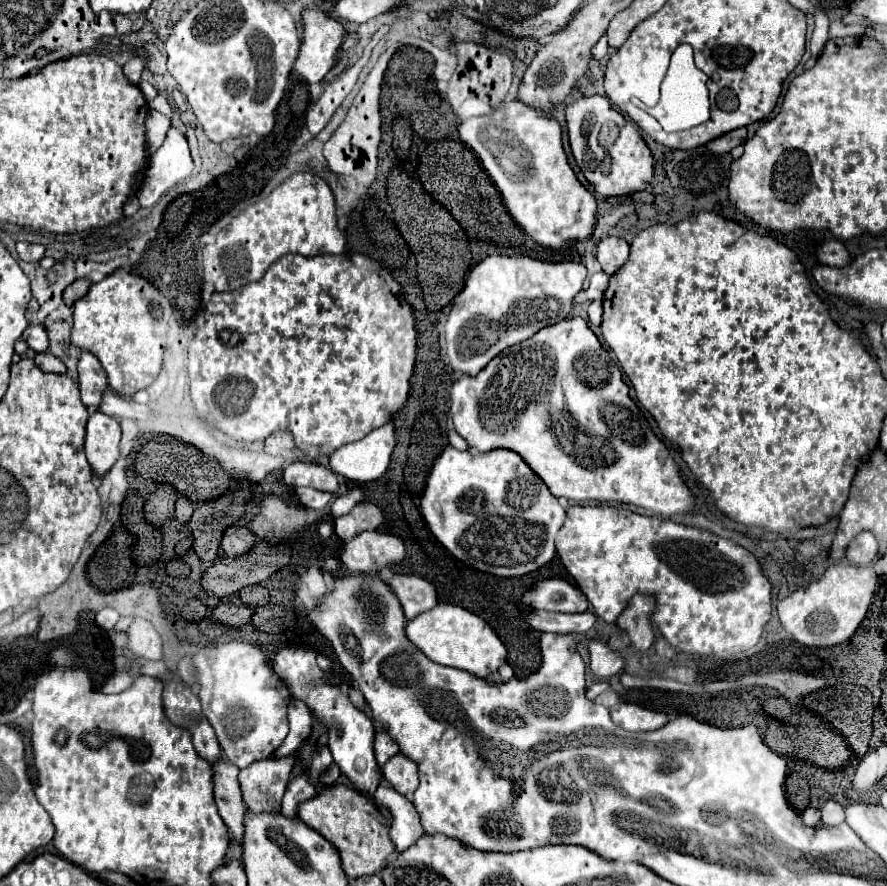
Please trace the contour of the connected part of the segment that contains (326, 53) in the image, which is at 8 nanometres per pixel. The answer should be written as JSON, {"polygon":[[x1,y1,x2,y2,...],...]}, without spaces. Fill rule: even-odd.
{"polygon":[[309,7,301,11,301,27,303,27,303,41,299,49,299,57,295,61,295,79,301,79,307,85,319,83,335,65,337,65,337,53,345,35,345,27,339,19,331,17,327,11,321,11,317,7]]}

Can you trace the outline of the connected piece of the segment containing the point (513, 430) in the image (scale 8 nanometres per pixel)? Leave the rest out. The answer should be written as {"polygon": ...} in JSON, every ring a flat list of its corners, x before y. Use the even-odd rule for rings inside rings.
{"polygon":[[581,317,559,321,559,323,551,325,551,327,541,329,533,337,521,341,519,345,507,347,503,353,499,353,495,359,491,359,491,363,487,363,487,367,475,377,469,377,469,375,459,377,453,383,453,391,451,391,451,399,449,401,451,401,451,417,453,417,453,423,455,423,455,429,469,443,469,447,477,447,481,453,487,453,487,451,493,451,493,449,511,449,511,451,519,453,523,457,523,461,543,479,543,483,549,487,549,491,555,497,565,497,565,499,576,502,609,503,609,501,617,501,617,503,629,503,629,505,637,505,637,507,649,509,649,511,665,515,665,517,685,515,695,505,689,489,685,487,685,483,679,477,675,461,667,455,665,445,651,431,651,427,649,427,647,419,643,417,643,413,639,411,639,407,631,401,629,387,623,383,619,367,609,357,609,353,601,347,597,335,589,329,587,321,581,319]]}

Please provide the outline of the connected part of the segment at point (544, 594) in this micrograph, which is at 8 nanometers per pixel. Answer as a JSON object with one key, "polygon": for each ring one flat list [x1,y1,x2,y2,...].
{"polygon":[[545,579,523,595,523,603,535,609,549,609,561,613,587,611,587,597,565,579]]}

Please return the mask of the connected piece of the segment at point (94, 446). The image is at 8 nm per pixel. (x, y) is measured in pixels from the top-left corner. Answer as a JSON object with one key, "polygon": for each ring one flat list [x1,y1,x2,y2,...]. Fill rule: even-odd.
{"polygon":[[93,413,87,421,85,453,95,477,103,477,119,459,121,427,115,417]]}

